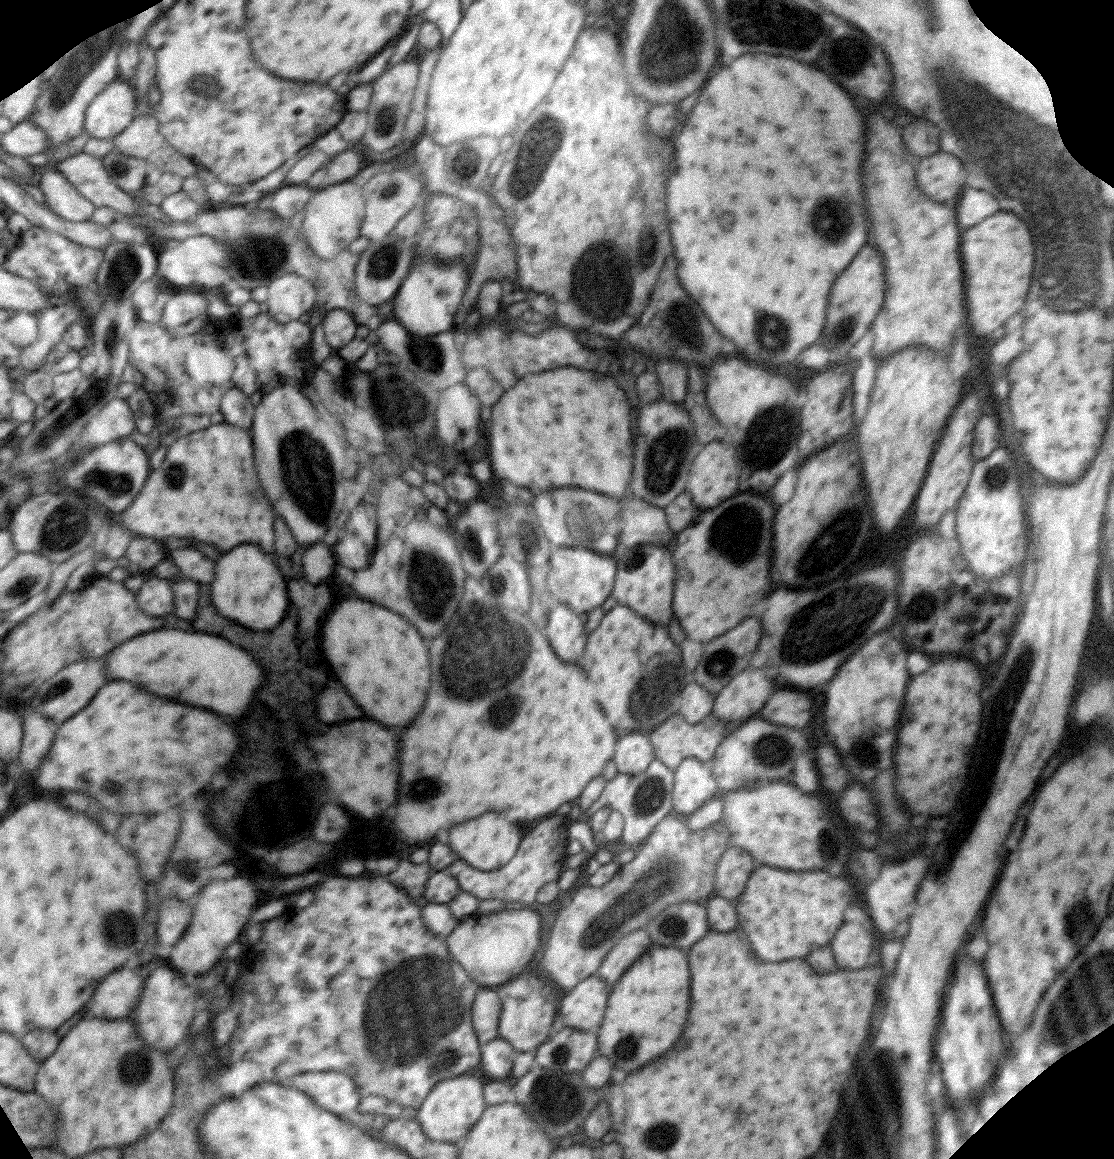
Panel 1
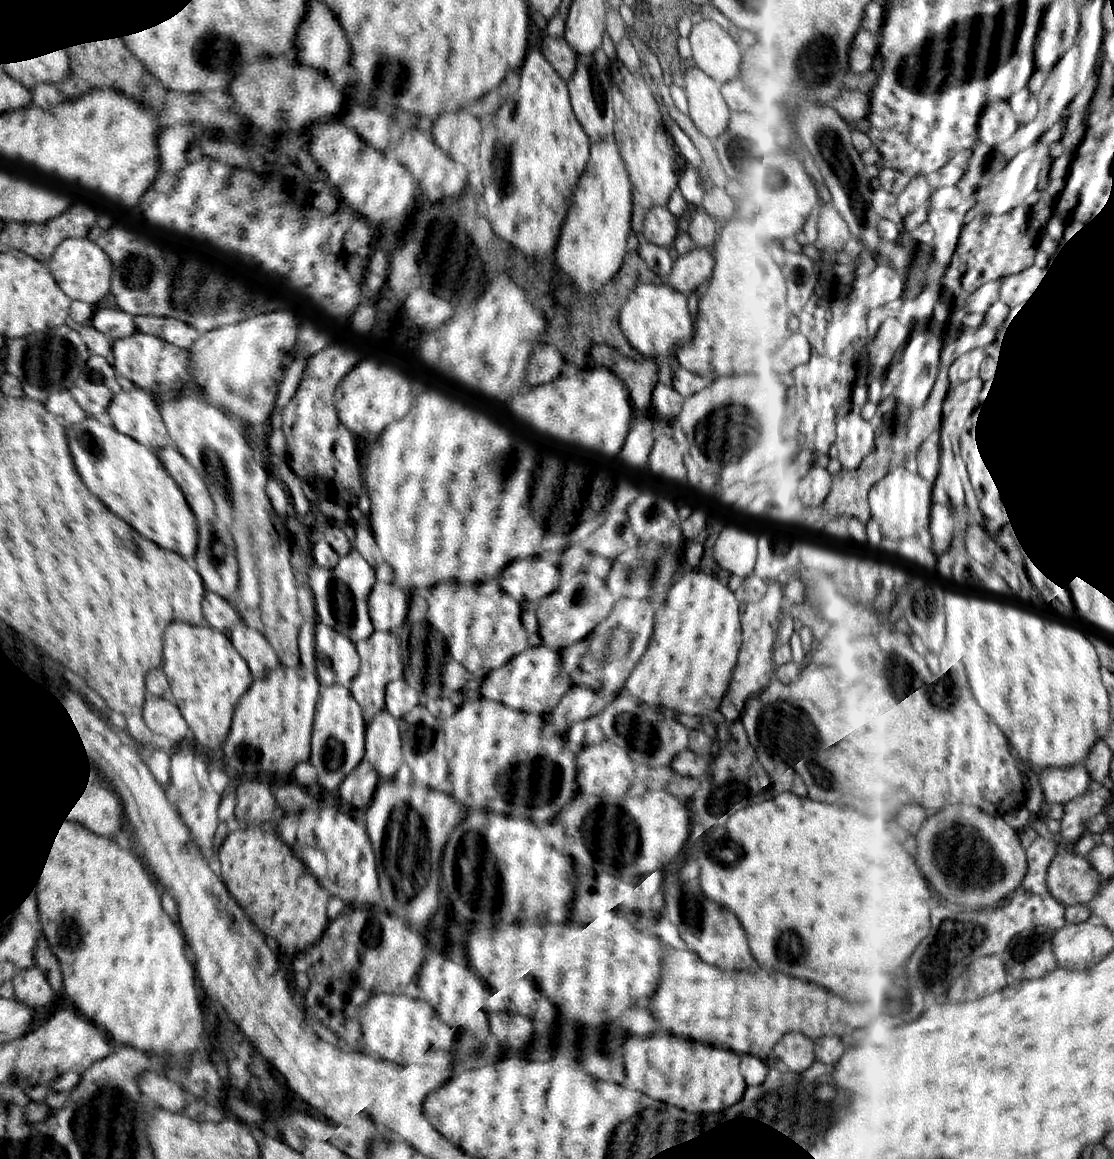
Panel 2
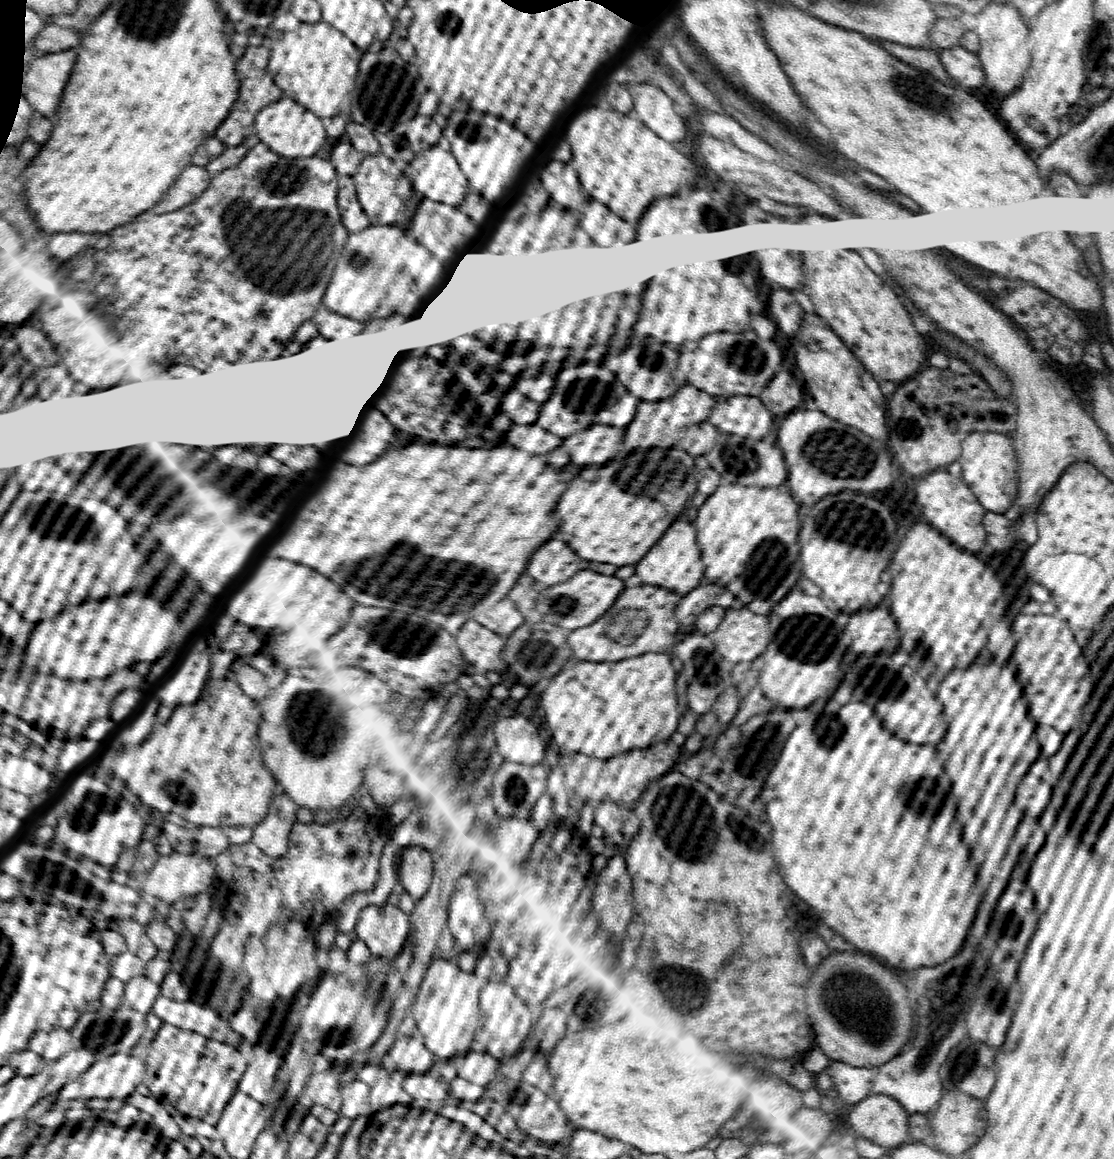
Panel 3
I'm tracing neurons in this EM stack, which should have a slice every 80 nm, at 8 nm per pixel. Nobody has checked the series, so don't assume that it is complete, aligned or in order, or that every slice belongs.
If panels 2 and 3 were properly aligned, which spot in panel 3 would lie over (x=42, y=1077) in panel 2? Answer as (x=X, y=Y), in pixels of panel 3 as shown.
(x=1069, y=94)

